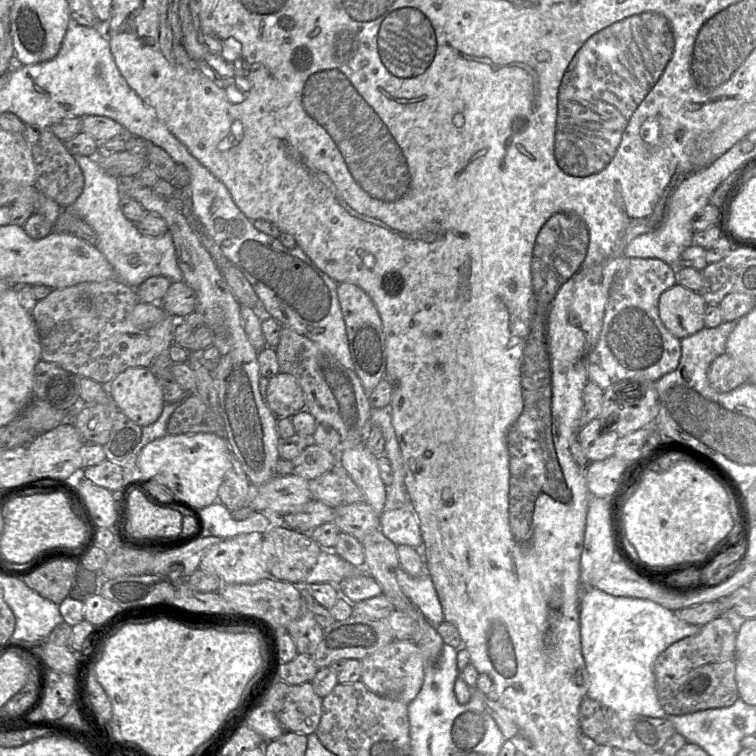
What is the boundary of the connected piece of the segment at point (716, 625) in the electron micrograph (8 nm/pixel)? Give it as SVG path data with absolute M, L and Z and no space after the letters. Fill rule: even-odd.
M718 616L694 635L671 644L660 653L653 672L658 700L670 715L684 715L733 705L739 698L735 680L736 636L730 622Z

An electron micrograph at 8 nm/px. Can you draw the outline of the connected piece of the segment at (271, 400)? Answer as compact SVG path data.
M279 372L269 379L265 403L277 418L292 417L305 409L305 397L298 381Z

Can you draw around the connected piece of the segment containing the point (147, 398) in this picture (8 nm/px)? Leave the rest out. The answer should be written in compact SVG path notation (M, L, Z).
M150 367L126 369L107 389L119 411L140 427L153 424L163 411L163 392Z

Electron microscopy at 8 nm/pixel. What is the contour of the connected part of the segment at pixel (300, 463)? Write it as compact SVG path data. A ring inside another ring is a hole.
M310 442L302 453L291 461L293 474L310 480L332 470L338 463L338 457L336 452Z

